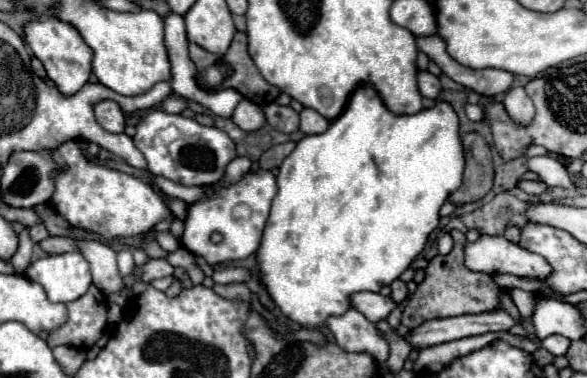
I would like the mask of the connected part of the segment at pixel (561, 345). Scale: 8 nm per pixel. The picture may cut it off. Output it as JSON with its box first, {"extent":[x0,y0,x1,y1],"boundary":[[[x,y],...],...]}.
{"extent":[541,335,571,357],"boundary":[[[549,335],[547,339],[541,341],[541,345],[543,345],[549,353],[553,353],[555,357],[557,357],[557,355],[565,355],[567,349],[569,349],[569,343],[571,343],[571,339],[567,339],[567,337],[563,337],[563,335]]]}

